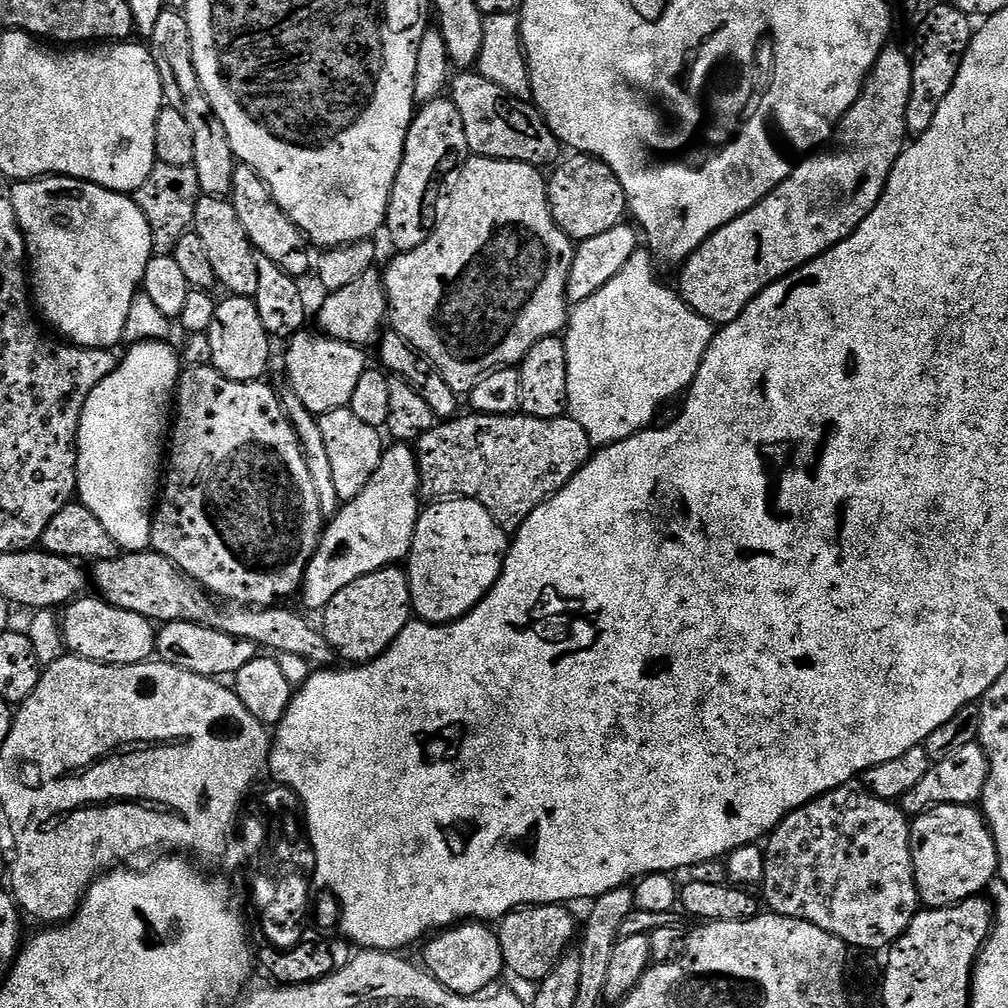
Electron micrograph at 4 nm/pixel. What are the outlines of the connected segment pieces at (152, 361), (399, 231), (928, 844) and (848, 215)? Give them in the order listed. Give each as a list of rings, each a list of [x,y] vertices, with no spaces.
[[[142,340],[133,343],[129,348],[132,349],[125,356],[119,357],[117,366],[112,373],[102,382],[98,382],[98,386],[94,386],[90,398],[86,398],[86,406],[82,410],[80,419],[80,429],[76,435],[76,490],[79,503],[85,504],[94,514],[94,518],[98,518],[98,522],[102,522],[102,526],[106,526],[106,534],[110,534],[110,538],[114,538],[114,542],[121,550],[147,552],[152,543],[152,513],[158,500],[158,489],[162,484],[162,457],[166,452],[166,433],[170,428],[170,413],[174,408],[176,386],[180,382],[182,360],[177,349],[175,352],[164,340]]]
[[[437,98],[421,103],[413,115],[412,125],[408,127],[402,162],[388,199],[386,233],[388,232],[389,238],[392,239],[397,253],[409,252],[422,246],[422,242],[426,242],[430,231],[428,195],[432,192],[432,183],[435,182],[436,175],[437,180],[441,175],[440,168],[451,169],[461,163],[462,157],[467,152],[468,143],[462,126],[462,117],[451,99]]]
[[[938,804],[934,808],[929,808],[926,812],[921,812],[910,824],[910,854],[912,855],[912,866],[914,868],[914,882],[916,883],[918,894],[920,895],[920,903],[925,909],[949,908],[952,904],[960,904],[964,900],[971,900],[979,897],[998,876],[996,843],[992,837],[992,831],[988,828],[988,823],[984,821],[983,812],[976,806],[969,806],[966,804]]]
[[[891,46],[885,47],[880,56],[877,57],[876,65],[872,68],[868,79],[865,80],[864,88],[860,92],[860,97],[850,106],[850,110],[844,115],[843,120],[840,121],[838,127],[835,129],[834,141],[836,140],[836,145],[834,145],[829,152],[820,150],[815,154],[809,155],[807,158],[801,159],[804,161],[802,161],[801,164],[799,161],[799,163],[793,167],[791,174],[789,174],[767,198],[759,200],[749,212],[743,212],[738,218],[734,218],[729,224],[722,226],[714,234],[710,234],[710,238],[706,238],[688,255],[688,259],[684,261],[682,267],[679,269],[679,272],[681,272],[678,291],[681,298],[683,298],[699,316],[706,318],[713,326],[723,326],[734,322],[734,318],[738,318],[742,314],[744,307],[748,305],[763,288],[768,288],[774,281],[781,280],[783,276],[789,276],[789,274],[796,271],[797,268],[800,268],[804,264],[809,264],[815,256],[820,256],[827,248],[832,248],[838,242],[845,240],[845,238],[871,214],[872,208],[879,202],[880,196],[884,192],[888,176],[892,172],[892,163],[900,157],[901,152],[903,152],[906,147],[906,139],[904,140],[904,136],[907,137],[909,135],[906,122],[906,110],[907,103],[910,100],[912,86],[912,66],[913,61],[902,49],[891,48]]]

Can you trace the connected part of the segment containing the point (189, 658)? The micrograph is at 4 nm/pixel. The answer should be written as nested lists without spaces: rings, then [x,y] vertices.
[[[189,620],[167,621],[157,631],[155,655],[165,664],[173,664],[182,670],[190,670],[199,676],[213,678],[232,678],[246,662],[258,654],[258,645],[246,638],[231,636],[219,632],[216,628],[207,628],[205,624],[195,624]]]

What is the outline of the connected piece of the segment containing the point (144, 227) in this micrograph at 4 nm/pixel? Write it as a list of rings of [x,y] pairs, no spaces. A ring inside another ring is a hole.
[[[72,176],[21,180],[11,185],[10,195],[16,221],[24,234],[26,260],[30,265],[30,296],[42,320],[44,315],[43,323],[53,333],[61,332],[56,334],[77,348],[115,349],[115,344],[121,343],[124,337],[130,302],[138,295],[146,266],[154,255],[152,228],[146,214],[131,195],[111,192]]]

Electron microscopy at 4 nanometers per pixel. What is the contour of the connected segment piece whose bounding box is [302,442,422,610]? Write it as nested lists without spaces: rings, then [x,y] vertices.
[[[404,442],[385,447],[384,457],[370,482],[323,525],[320,545],[304,572],[305,606],[322,610],[350,582],[380,568],[399,565],[412,549],[414,530],[422,511],[420,500],[420,471],[415,451]]]

